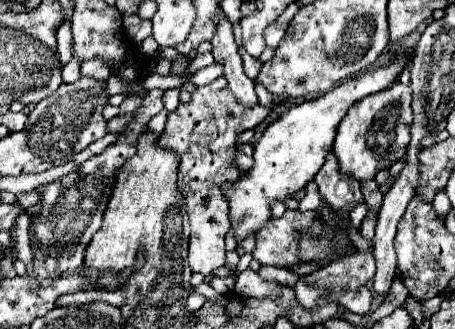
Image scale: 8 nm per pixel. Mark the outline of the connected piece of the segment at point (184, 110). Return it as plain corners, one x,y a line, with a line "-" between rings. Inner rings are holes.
218,78
212,84
196,86
192,92
192,100
182,104
168,114
168,126
164,128
158,144
164,150
170,150
178,156
178,190
186,202
186,212
190,218
190,248
188,248
188,264
192,272
212,274
226,262
224,236
230,230
230,214
228,202
222,194
222,186
226,182
234,182
240,170
234,164
232,146
236,136
244,130
256,128
266,116
270,108
258,104
256,108
244,108
236,102
234,94
230,94
226,78

